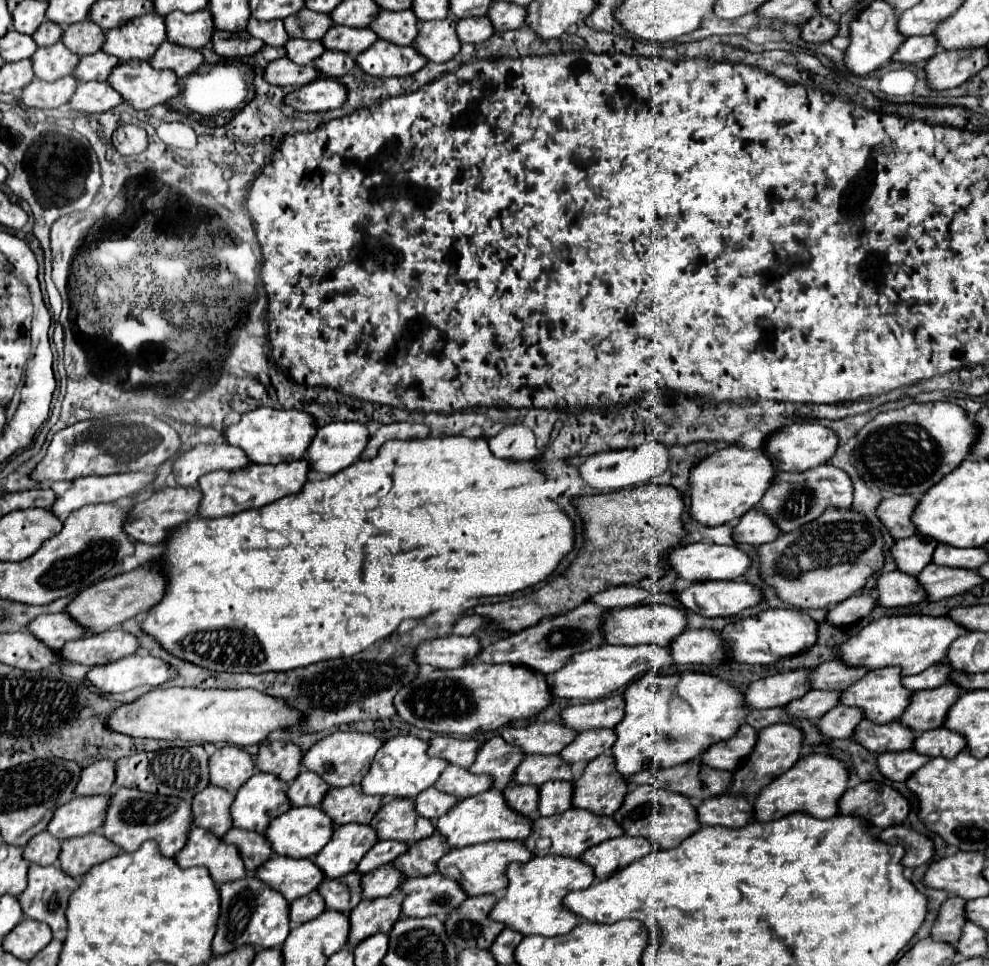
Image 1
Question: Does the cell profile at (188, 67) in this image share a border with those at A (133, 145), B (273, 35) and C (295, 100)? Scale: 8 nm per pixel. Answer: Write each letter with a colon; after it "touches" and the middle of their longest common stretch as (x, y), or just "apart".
A: apart
B: apart
C: apart

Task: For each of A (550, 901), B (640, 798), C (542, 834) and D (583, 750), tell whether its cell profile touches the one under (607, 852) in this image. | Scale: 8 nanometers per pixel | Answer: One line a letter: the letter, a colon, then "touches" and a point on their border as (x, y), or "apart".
A: touches (590, 866)
B: touches (642, 836)
C: touches (601, 842)
D: apart

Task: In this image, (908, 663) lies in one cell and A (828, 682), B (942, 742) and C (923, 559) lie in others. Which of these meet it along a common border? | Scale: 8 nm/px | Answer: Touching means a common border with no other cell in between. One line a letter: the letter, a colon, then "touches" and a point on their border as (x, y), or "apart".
A: touches (853, 664)
B: apart
C: apart

